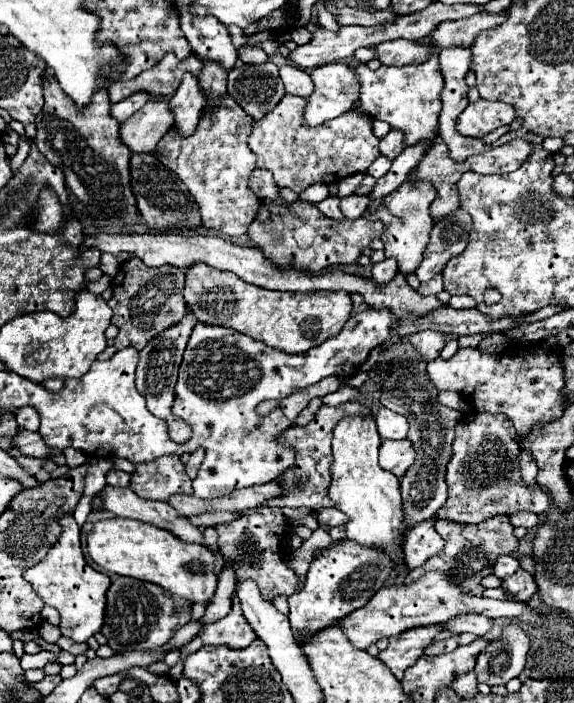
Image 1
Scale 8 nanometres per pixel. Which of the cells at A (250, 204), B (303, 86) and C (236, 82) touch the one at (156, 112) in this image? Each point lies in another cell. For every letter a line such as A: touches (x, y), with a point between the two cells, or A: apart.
A: touches (160, 138)
B: apart
C: apart

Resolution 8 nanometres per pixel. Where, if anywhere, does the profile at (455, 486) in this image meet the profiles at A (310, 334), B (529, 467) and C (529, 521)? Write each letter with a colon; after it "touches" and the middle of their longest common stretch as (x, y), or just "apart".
A: apart
B: touches (520, 474)
C: touches (525, 510)

